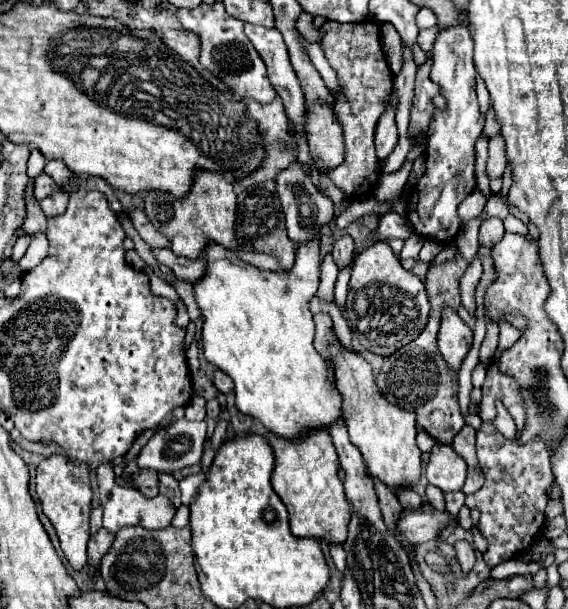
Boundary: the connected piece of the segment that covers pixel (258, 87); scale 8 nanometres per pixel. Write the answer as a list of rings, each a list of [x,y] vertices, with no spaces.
[[[202,2],[192,10],[178,10],[176,16],[184,30],[194,32],[200,38],[200,64],[208,72],[212,72],[222,84],[226,84],[236,98],[256,100],[262,106],[270,104],[276,98],[276,92],[268,82],[266,66],[260,52],[252,46],[252,42],[244,34],[242,28],[244,24],[224,12],[222,2],[214,2],[214,4]]]

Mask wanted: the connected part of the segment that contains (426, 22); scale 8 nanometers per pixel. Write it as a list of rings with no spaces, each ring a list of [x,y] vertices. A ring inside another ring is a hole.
[[[422,7],[416,15],[416,24],[423,29],[434,27],[437,24],[437,17],[431,9]]]

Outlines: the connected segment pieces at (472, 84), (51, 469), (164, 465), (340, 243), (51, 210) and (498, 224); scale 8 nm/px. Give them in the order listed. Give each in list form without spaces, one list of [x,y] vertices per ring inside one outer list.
[[[460,22],[440,30],[430,54],[430,78],[442,88],[442,96],[448,104],[444,112],[434,112],[428,146],[428,172],[408,198],[408,220],[416,234],[448,244],[460,234],[460,222],[456,216],[458,204],[476,190],[474,144],[484,128],[484,118],[478,110],[476,70],[472,68],[472,36],[468,26]]]
[[[52,454],[44,458],[36,468],[36,492],[42,504],[44,514],[54,524],[56,534],[60,538],[60,548],[70,562],[74,570],[82,570],[86,564],[86,546],[88,546],[88,516],[90,516],[90,504],[92,504],[92,490],[88,480],[88,468],[80,462],[72,462],[62,454]]]
[[[176,420],[164,432],[158,432],[138,454],[138,468],[174,474],[200,462],[206,440],[206,422]]]
[[[348,234],[340,236],[334,242],[334,250],[332,250],[332,256],[336,258],[336,264],[340,264],[340,268],[344,268],[350,262],[352,254],[354,254],[354,240],[352,240],[352,236],[348,236]]]
[[[56,190],[52,196],[48,196],[40,202],[40,208],[46,218],[54,218],[54,216],[60,216],[66,212],[66,204],[68,204],[68,194],[64,190]]]
[[[488,216],[480,220],[480,238],[478,238],[480,246],[492,248],[502,236],[504,236],[504,224],[500,218]]]

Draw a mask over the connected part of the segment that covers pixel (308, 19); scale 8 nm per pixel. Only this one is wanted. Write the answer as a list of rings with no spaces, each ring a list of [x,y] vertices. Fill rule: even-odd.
[[[302,12],[298,20],[296,20],[296,28],[300,34],[304,34],[310,42],[316,42],[316,28],[313,26],[314,16],[306,12]]]

